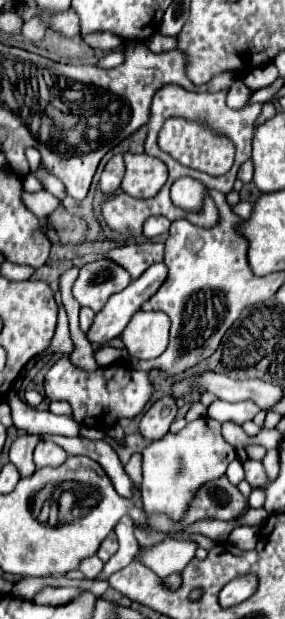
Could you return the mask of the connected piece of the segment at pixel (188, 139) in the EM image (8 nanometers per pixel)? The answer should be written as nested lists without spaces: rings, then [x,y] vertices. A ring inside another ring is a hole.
[[[169,118],[159,132],[159,146],[183,166],[207,172],[211,176],[221,176],[233,166],[233,156],[235,156],[233,144],[199,122],[187,122],[183,118]]]

